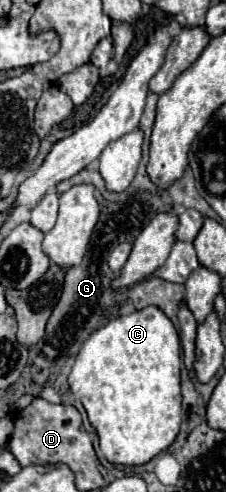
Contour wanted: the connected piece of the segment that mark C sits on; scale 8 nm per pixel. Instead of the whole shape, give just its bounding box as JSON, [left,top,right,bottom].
[68,306,180,466]

